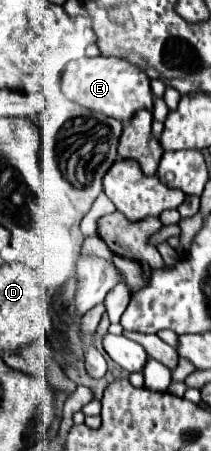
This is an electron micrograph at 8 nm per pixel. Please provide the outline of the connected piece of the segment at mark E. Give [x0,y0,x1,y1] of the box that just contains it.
[62,57,154,123]

